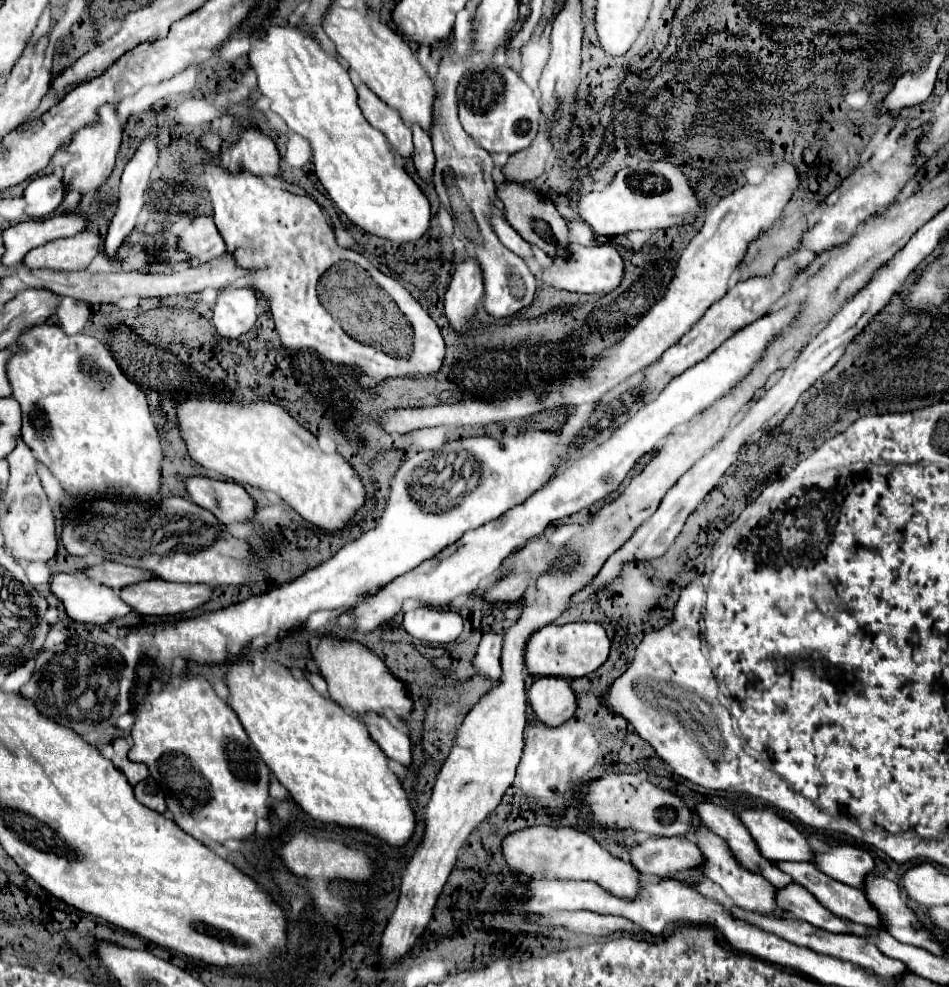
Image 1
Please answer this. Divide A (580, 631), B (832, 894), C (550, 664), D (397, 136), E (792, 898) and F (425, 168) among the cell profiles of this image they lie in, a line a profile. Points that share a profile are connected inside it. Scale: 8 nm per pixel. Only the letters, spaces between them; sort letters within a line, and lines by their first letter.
A C
B
D
E
F

